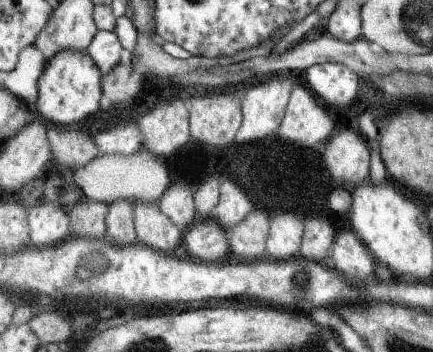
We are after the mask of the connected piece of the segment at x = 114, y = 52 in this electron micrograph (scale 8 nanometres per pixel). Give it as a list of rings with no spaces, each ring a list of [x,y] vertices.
[[[99,31],[88,49],[94,62],[100,66],[103,76],[110,74],[112,68],[120,66],[122,52],[124,52],[124,46],[118,40],[118,35],[110,31]]]

